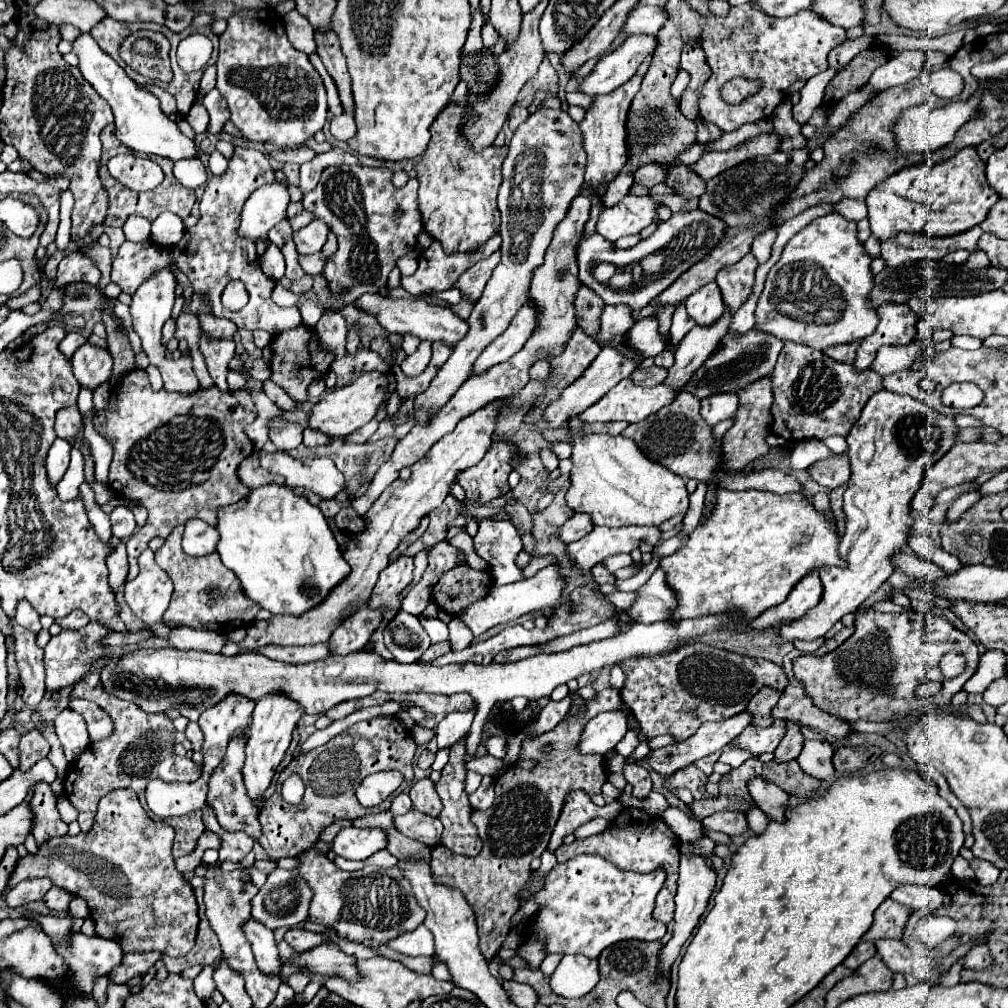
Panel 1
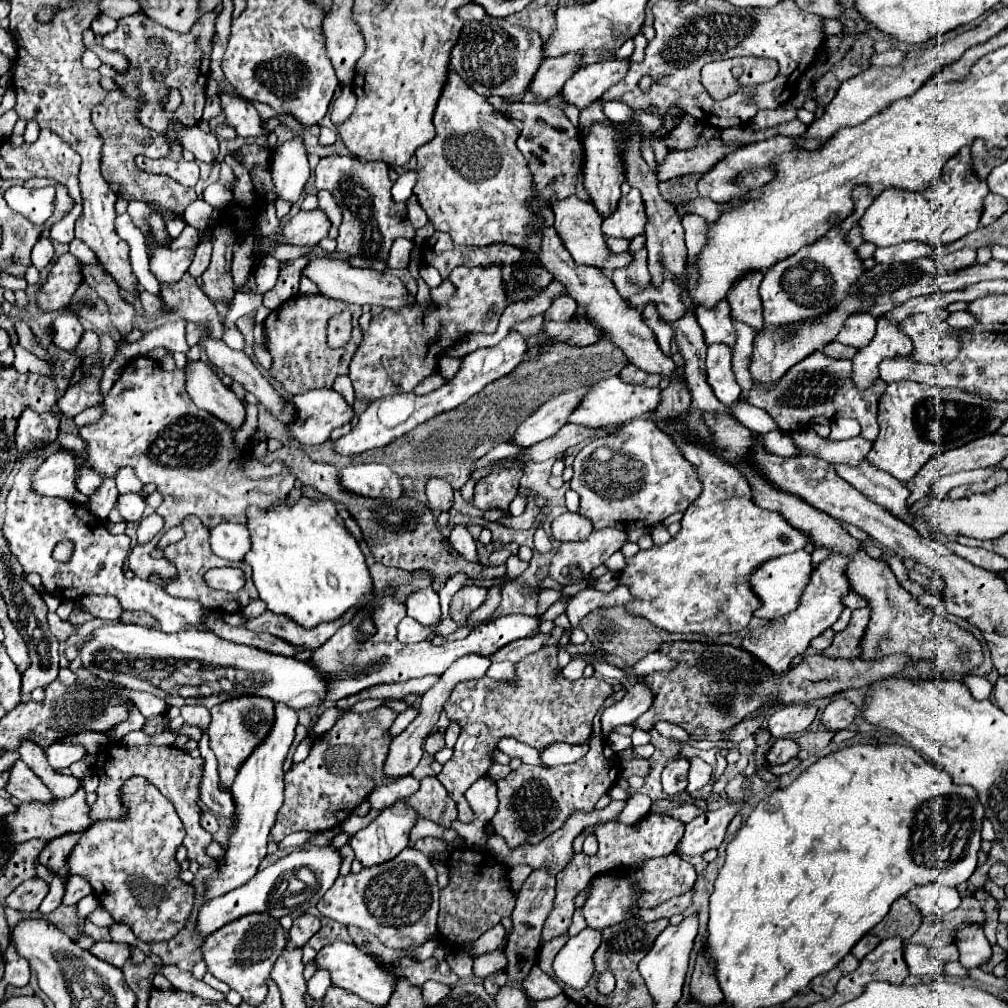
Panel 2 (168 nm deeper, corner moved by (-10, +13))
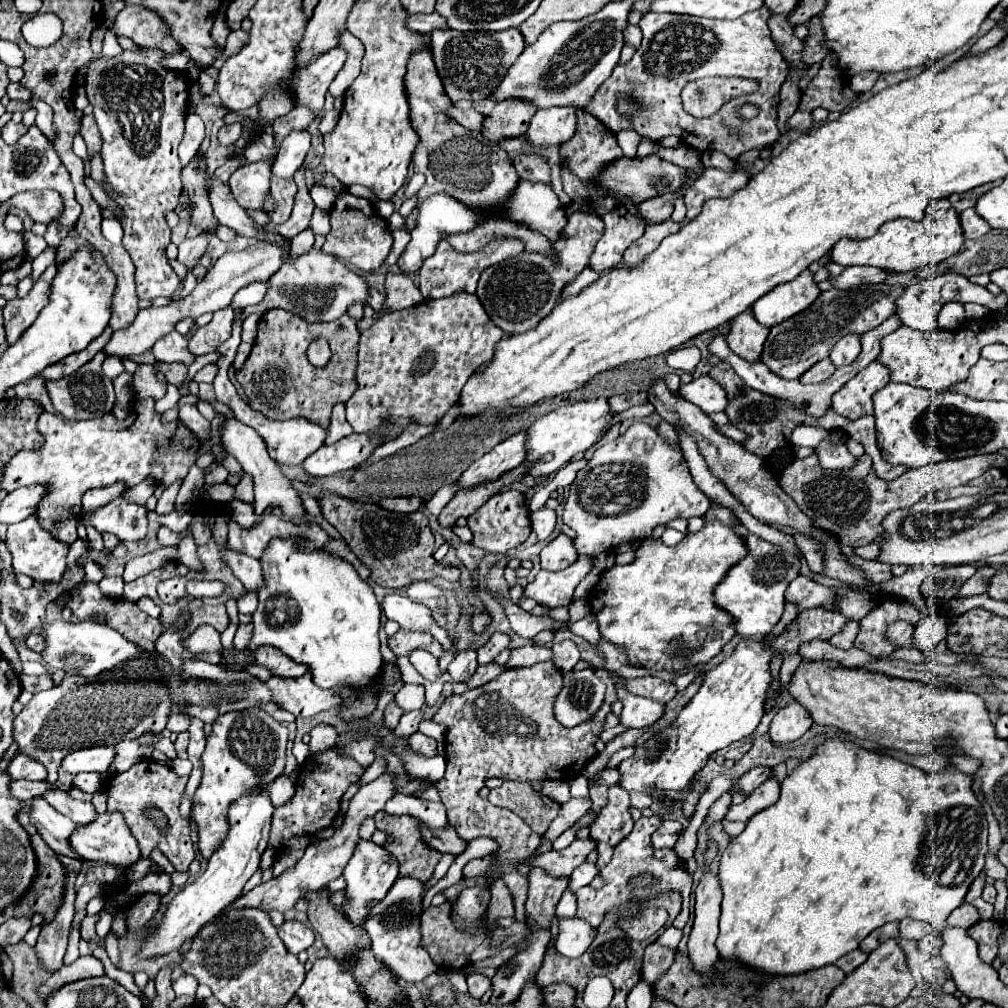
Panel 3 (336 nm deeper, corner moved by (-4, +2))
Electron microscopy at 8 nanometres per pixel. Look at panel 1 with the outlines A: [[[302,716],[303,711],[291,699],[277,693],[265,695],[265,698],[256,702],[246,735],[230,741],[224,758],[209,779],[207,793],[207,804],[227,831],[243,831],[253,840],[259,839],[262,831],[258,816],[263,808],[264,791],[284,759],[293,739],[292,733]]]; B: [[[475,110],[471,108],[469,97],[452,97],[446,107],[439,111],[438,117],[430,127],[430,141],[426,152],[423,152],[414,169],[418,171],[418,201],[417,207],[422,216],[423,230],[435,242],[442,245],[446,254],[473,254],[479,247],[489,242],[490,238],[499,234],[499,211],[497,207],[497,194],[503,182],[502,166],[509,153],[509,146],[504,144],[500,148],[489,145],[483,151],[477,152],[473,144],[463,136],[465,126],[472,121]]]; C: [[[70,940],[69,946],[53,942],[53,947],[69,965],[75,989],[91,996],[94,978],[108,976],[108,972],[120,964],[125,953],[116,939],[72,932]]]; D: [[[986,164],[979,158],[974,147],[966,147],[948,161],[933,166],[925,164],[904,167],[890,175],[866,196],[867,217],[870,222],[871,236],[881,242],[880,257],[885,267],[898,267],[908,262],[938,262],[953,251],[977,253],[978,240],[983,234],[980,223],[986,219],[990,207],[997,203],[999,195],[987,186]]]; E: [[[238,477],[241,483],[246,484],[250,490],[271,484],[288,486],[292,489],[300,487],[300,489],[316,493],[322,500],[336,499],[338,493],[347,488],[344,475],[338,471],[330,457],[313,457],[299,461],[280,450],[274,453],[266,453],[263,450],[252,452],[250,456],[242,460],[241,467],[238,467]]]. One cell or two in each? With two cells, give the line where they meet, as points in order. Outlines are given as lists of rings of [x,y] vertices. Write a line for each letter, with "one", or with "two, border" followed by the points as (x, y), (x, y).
A: two, border (246, 735), (240, 770), (242, 785), (246, 795), (258, 810)
B: one
C: one
D: two, border (978, 226), (950, 237), (899, 233), (881, 242)
E: two, border (258, 451), (259, 463), (264, 468), (280, 475), (286, 485)

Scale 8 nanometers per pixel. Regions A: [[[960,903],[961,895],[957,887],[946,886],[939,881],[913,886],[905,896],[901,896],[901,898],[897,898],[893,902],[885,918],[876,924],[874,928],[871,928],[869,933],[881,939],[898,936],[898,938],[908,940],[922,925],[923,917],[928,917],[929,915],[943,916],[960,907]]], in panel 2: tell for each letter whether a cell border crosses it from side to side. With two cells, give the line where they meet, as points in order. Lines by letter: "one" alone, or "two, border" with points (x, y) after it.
A: two, border (905, 896), (914, 906), (923, 916)

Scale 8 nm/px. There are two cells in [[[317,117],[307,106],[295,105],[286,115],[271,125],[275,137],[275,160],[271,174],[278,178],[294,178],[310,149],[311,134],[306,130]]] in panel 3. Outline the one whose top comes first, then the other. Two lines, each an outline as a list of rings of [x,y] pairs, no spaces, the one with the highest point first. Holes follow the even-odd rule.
[[[295,105],[290,113],[275,120],[271,126],[274,129],[273,136],[275,137],[276,150],[280,150],[280,145],[284,137],[286,137],[290,131],[307,129],[316,117],[317,112],[313,112],[307,108],[307,106]]]
[[[306,129],[290,131],[280,150],[276,150],[275,160],[272,164],[271,174],[278,178],[294,178],[294,173],[304,163],[304,158],[310,149],[311,134]]]

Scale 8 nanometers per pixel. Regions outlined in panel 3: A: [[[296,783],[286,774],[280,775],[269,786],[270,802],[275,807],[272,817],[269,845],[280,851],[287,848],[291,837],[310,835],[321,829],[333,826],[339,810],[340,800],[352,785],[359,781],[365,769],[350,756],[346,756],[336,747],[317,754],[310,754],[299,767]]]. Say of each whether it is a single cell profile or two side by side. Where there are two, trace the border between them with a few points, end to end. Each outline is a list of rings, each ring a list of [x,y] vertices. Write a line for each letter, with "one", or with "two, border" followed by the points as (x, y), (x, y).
A: two, border (296, 783), (294, 785), (294, 794), (284, 804), (275, 808)

